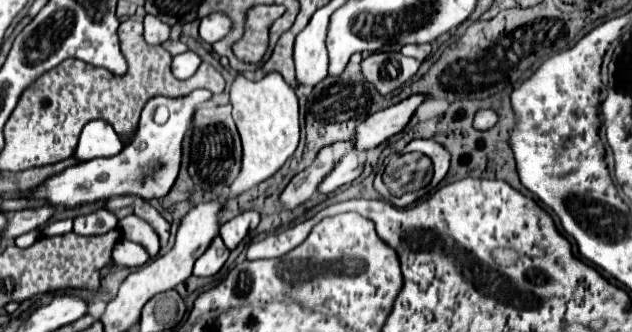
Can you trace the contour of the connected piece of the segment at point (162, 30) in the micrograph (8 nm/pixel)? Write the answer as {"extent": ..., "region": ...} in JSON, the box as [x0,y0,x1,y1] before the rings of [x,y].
{"extent":[145,16,171,46],"region":[[[145,16],[145,42],[155,46],[155,44],[163,44],[171,34],[171,26],[167,26],[165,22],[161,22],[157,16]]]}

